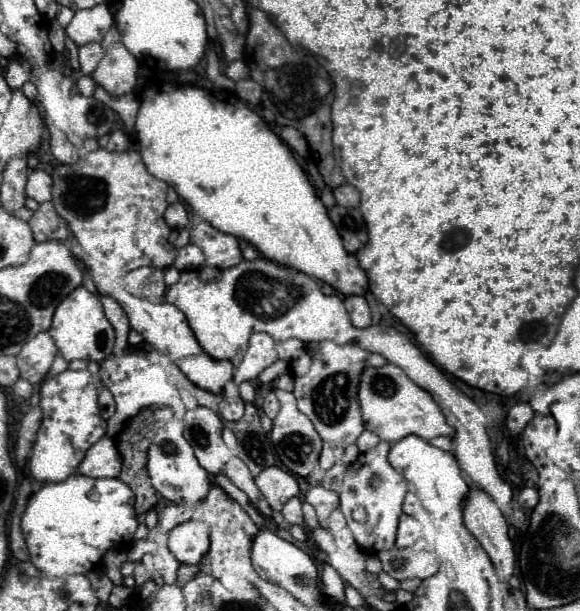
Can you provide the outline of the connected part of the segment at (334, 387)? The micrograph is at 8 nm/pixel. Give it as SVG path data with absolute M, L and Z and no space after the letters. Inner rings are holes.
M331 340L309 344L309 354L313 358L311 370L295 382L295 390L293 390L297 398L297 406L305 416L309 416L309 420L313 422L317 434L325 444L329 444L331 448L337 446L347 448L349 444L355 444L361 432L365 430L359 400L357 400L361 374L367 366L373 368L385 366L387 360L381 354L363 350L355 342L339 346Z

